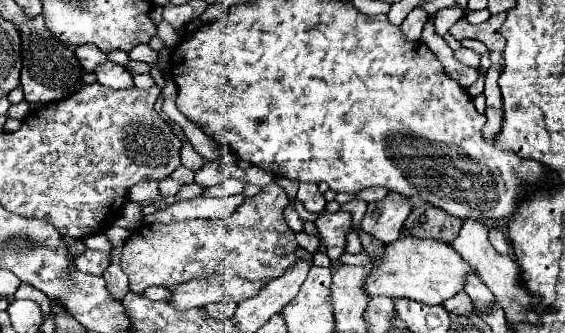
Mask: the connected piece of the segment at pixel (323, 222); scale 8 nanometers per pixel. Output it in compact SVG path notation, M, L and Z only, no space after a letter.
M322 211L314 223L328 249L326 251L328 257L332 261L338 259L346 247L346 229L350 229L352 225L352 215L348 211L336 211L336 213Z

